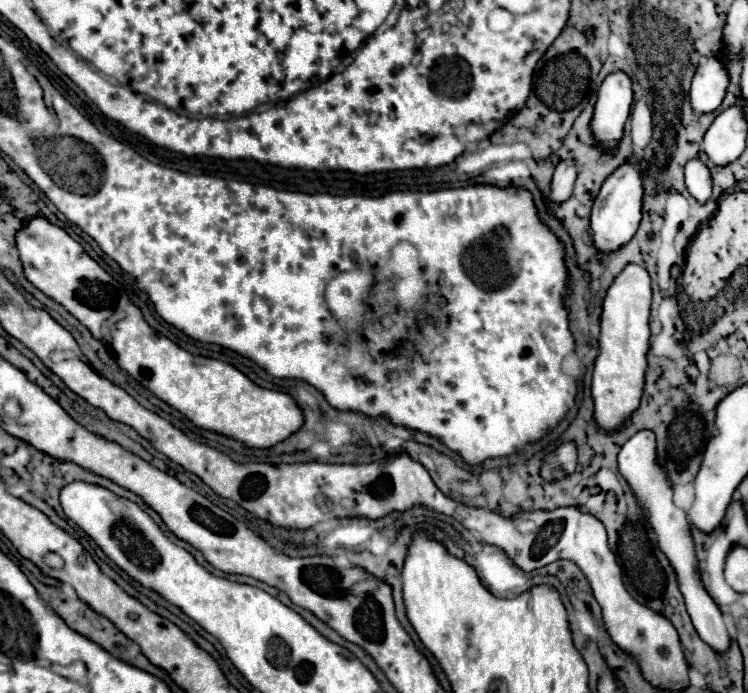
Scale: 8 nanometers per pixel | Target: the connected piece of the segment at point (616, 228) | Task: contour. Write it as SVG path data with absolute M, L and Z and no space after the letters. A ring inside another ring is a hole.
M631 154L625 160L625 164L621 164L603 182L603 188L595 198L593 212L591 212L591 232L593 232L595 246L601 252L613 252L623 244L627 244L639 228L641 212L643 212L643 172L639 170L639 156Z

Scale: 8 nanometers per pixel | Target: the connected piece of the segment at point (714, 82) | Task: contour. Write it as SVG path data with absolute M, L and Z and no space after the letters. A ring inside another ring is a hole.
M707 56L695 76L689 90L691 106L695 112L713 112L721 106L729 86L729 70L721 56Z

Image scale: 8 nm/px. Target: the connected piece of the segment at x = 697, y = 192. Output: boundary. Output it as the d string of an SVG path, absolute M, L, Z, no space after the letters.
M701 158L689 160L685 166L685 186L693 198L707 202L711 198L711 172Z

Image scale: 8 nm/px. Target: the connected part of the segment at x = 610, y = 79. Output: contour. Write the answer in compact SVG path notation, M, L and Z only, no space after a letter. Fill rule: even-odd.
M621 70L611 72L597 92L595 114L591 120L597 144L603 144L605 148L617 146L617 142L623 136L623 124L629 118L631 102L633 102L631 78Z

